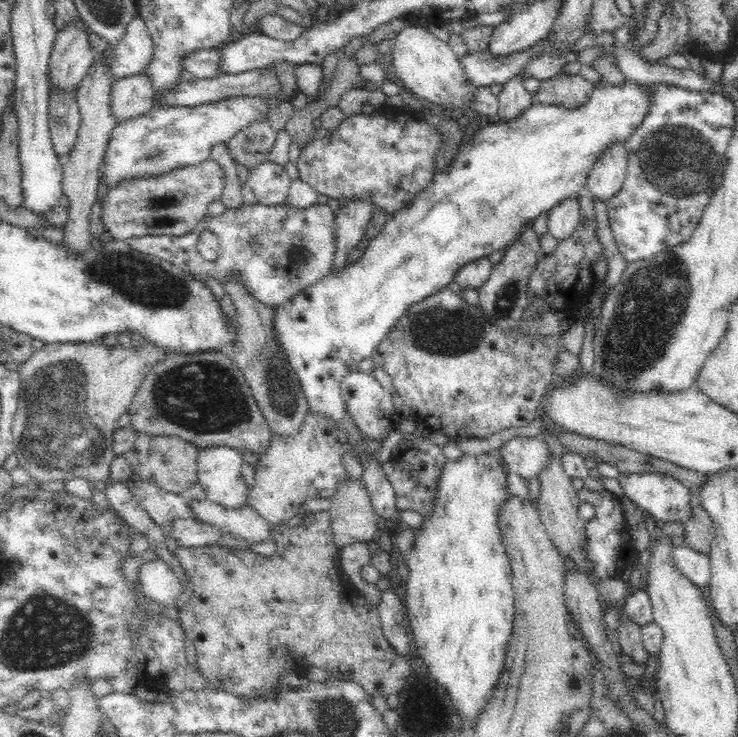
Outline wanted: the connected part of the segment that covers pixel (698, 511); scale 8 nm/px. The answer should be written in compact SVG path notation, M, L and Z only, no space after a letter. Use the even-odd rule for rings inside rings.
M699 505L692 508L692 514L684 525L685 533L682 535L684 544L698 553L709 555L715 528L705 510Z

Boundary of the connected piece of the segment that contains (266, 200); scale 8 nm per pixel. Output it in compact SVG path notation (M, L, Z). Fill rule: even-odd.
M268 160L247 170L247 183L258 203L268 206L284 204L292 179L285 166Z

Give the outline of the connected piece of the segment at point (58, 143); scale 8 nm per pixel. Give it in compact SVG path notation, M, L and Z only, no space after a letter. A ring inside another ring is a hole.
M49 87L50 135L54 151L65 160L77 141L81 116L78 106L78 88L58 89Z

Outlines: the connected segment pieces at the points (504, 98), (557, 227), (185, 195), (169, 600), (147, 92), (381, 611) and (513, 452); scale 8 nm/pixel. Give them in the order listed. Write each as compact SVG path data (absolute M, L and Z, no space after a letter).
M522 73L510 79L496 91L499 99L497 114L501 122L512 122L514 118L520 118L526 107L533 103L532 95L523 87L521 78Z
M578 195L574 198L568 198L564 202L560 202L558 206L549 210L547 227L548 232L558 241L562 242L566 238L570 238L576 227L580 224L580 218L582 218L583 210L582 205L576 201Z
M212 158L196 164L196 166L186 166L186 168L176 168L168 174L154 176L154 178L138 178L138 180L128 180L116 188L109 189L104 195L102 203L102 221L104 227L111 233L116 241L125 241L127 238L137 236L180 236L196 230L197 224L207 213L207 206L213 200L220 199L224 190L224 169L217 160Z
M162 559L156 562L148 560L140 566L138 578L142 593L150 600L168 608L182 608L178 607L178 600L183 592L182 583L168 563Z
M140 73L118 79L112 84L110 110L120 121L146 114L153 106L154 83L148 74Z
M392 588L385 593L382 592L382 600L378 605L377 613L384 638L394 652L403 658L410 658L410 636L408 636L408 628L406 628L406 619L408 619L406 608Z
M541 436L515 437L498 449L499 458L509 472L517 472L525 479L538 478L538 474L550 464L552 451Z

